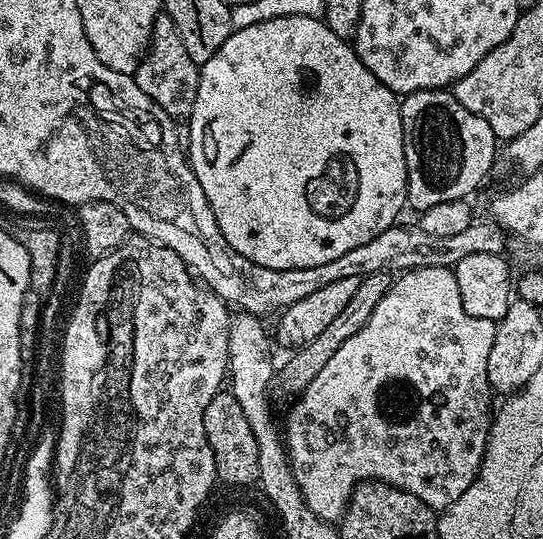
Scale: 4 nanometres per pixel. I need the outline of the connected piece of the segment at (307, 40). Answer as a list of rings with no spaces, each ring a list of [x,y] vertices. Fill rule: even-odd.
[[[285,16],[284,18],[272,18],[268,22],[256,22],[252,26],[234,28],[230,37],[224,42],[224,46],[220,46],[220,50],[216,50],[216,54],[212,54],[212,58],[208,58],[208,62],[204,62],[200,66],[196,102],[192,106],[189,122],[188,141],[190,140],[190,148],[188,144],[188,159],[204,194],[208,198],[208,206],[212,206],[212,214],[220,226],[220,234],[228,242],[228,246],[232,246],[232,250],[236,250],[236,254],[248,258],[248,262],[252,262],[256,266],[268,266],[272,270],[300,270],[312,266],[324,266],[328,262],[332,262],[332,258],[340,258],[340,254],[348,254],[348,250],[356,250],[356,246],[364,246],[364,242],[372,242],[372,238],[376,238],[376,234],[384,234],[384,230],[395,227],[397,220],[394,219],[401,214],[402,207],[404,209],[407,207],[404,126],[402,125],[402,105],[399,97],[391,88],[384,86],[384,82],[380,82],[376,78],[376,74],[372,74],[372,70],[368,70],[368,66],[364,66],[364,62],[360,62],[360,58],[354,53],[353,47],[347,41],[342,40],[336,34],[332,34],[332,30],[326,25],[325,19]]]

